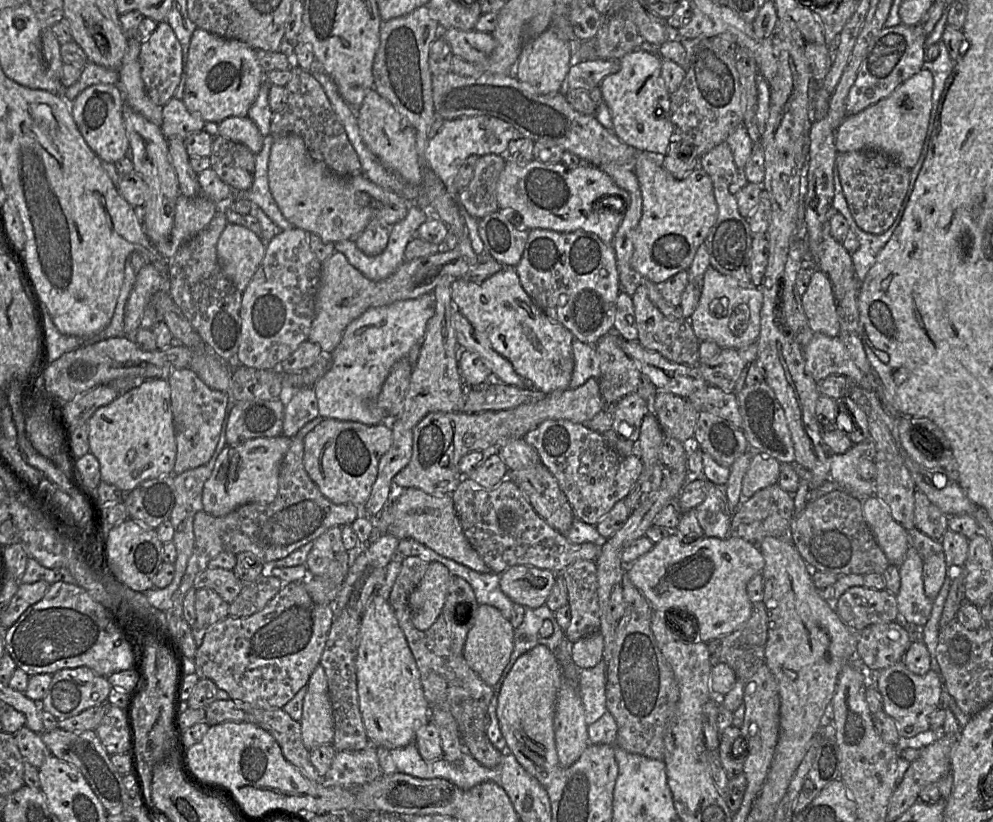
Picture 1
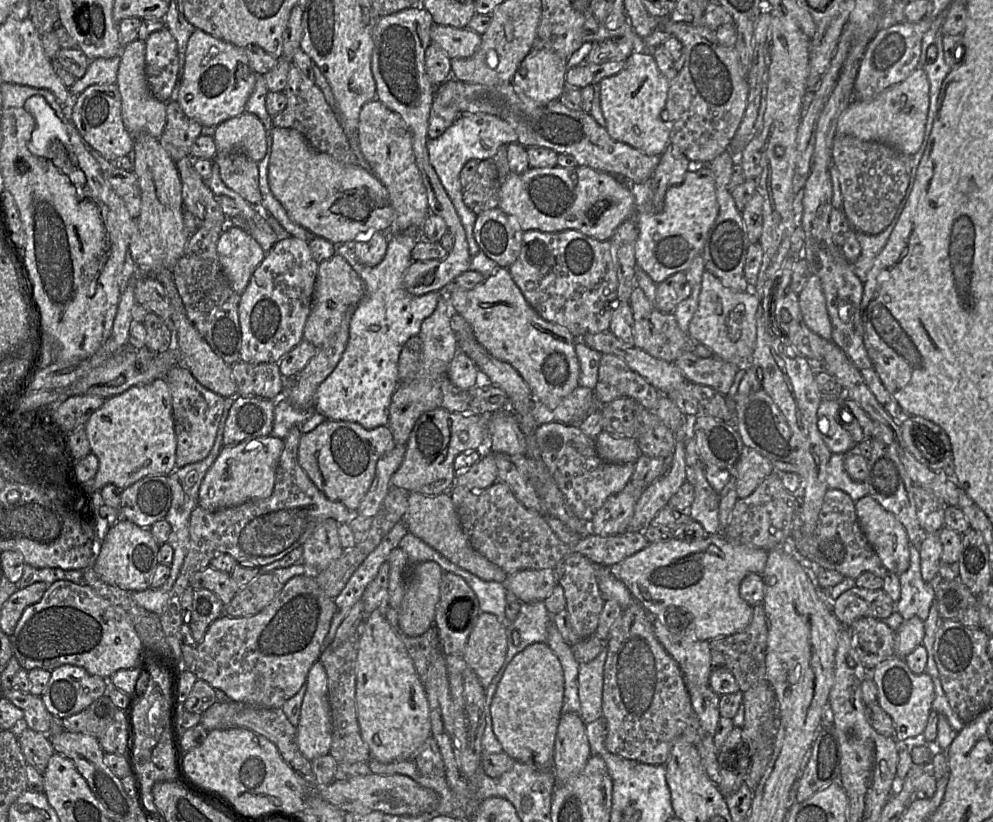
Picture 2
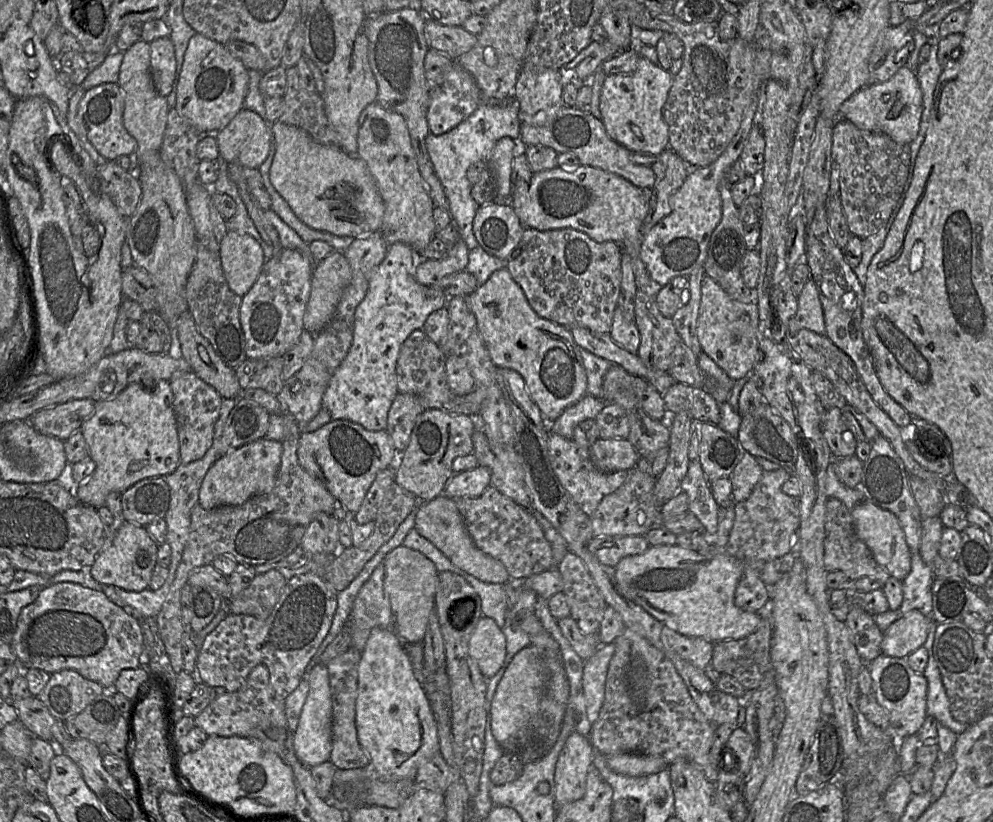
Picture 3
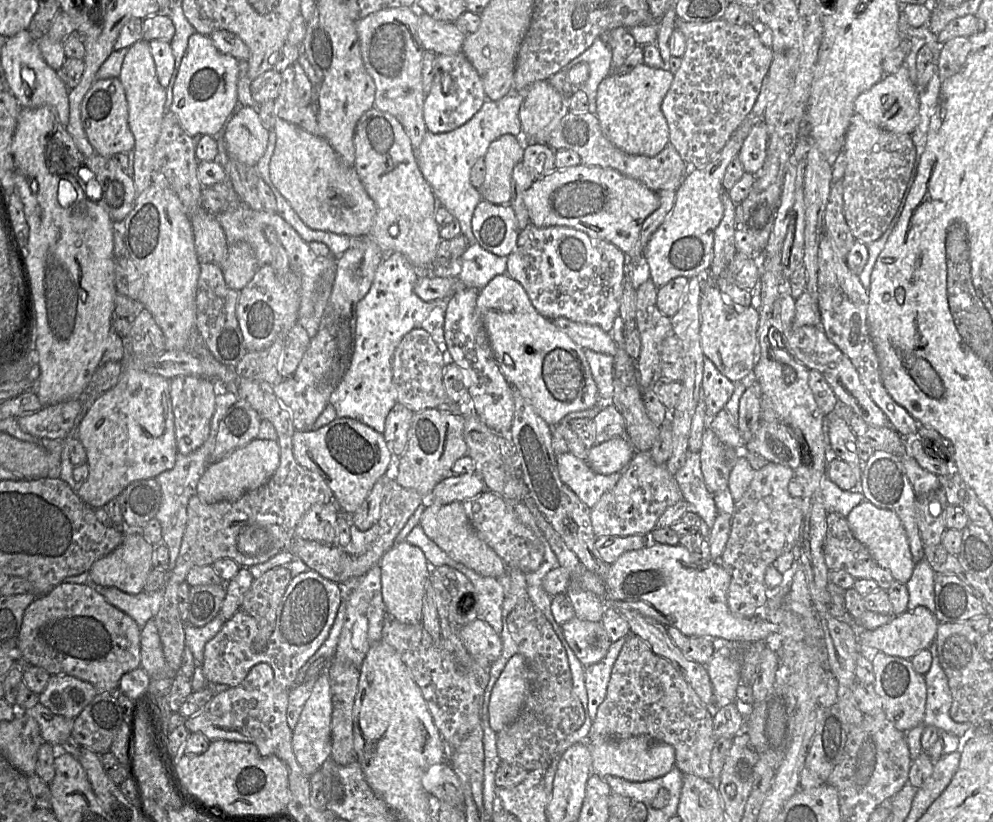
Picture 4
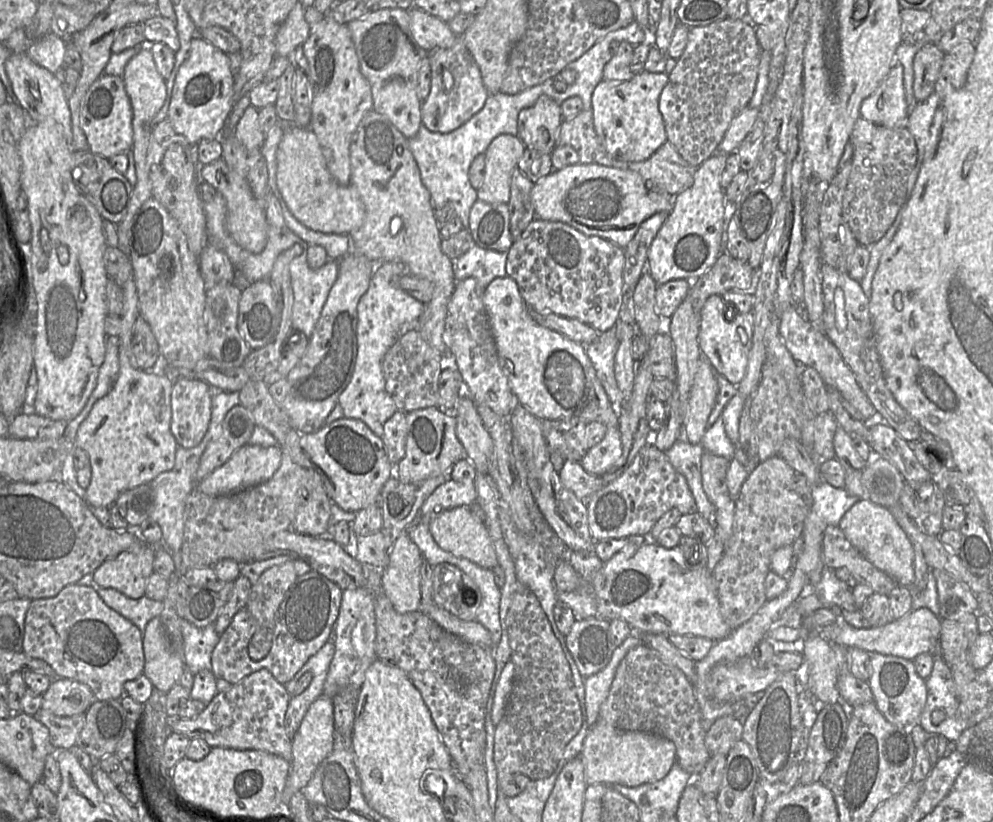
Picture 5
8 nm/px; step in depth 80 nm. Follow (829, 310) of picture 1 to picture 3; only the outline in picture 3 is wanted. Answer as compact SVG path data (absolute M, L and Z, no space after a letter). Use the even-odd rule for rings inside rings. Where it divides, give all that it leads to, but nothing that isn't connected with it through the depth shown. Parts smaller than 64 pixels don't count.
M813 279L805 284L797 297L798 309L788 323L790 333L807 329L819 335L826 335L824 311L819 298L818 286Z

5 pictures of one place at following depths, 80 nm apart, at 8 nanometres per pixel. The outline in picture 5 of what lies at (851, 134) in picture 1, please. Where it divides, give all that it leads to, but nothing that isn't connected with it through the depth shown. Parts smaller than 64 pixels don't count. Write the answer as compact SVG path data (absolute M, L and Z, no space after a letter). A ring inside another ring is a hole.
M894 61L887 77L860 106L860 118L886 128L907 127L908 112L903 67Z

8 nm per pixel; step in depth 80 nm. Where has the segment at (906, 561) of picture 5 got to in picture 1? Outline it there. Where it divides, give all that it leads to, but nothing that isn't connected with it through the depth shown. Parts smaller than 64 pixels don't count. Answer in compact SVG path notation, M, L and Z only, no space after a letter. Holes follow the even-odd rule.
M876 496L862 500L864 518L890 565L899 567L908 549L907 530L894 520L889 508Z

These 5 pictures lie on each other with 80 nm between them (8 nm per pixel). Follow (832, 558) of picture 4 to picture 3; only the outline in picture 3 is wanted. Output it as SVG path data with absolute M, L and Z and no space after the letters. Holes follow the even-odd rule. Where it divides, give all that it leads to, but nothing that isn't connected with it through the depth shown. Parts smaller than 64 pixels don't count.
M828 498L826 502L824 565L827 571L843 571L851 582L862 577L870 577L884 584L891 576L876 562L870 549L858 537L851 511L836 498Z

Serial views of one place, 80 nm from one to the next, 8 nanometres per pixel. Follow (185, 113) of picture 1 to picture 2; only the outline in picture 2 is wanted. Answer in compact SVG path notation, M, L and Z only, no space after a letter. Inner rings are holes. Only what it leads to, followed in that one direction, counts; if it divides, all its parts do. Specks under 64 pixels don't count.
M177 101L166 103L167 122L160 143L176 163L190 156L193 143L201 135L202 125L186 116Z

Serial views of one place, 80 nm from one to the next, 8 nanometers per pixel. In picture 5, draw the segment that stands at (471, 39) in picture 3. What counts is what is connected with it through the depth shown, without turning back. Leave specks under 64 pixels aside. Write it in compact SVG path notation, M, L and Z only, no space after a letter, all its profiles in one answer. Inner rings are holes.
M413 6L409 9L410 31L417 44L425 51L451 48L456 40L448 23Z

